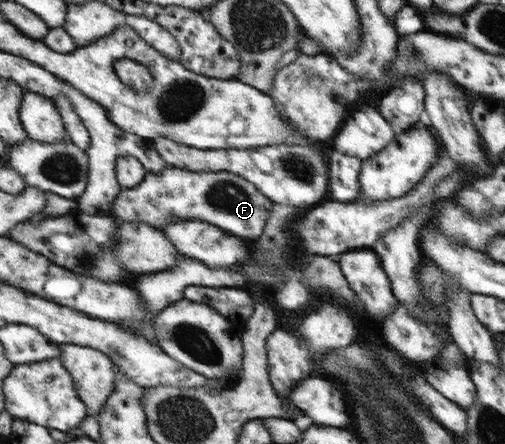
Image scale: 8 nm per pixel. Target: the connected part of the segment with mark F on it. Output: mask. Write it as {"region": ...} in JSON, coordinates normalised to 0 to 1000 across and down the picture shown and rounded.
{"region":[[[347,374],[319,390],[293,387],[283,412],[250,423],[230,453],[232,491],[261,500],[287,500],[319,514],[347,495],[398,495],[457,520],[469,534],[525,529],[547,455],[499,408],[471,390],[384,387]]]}

